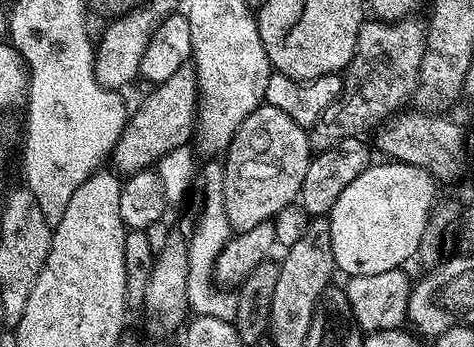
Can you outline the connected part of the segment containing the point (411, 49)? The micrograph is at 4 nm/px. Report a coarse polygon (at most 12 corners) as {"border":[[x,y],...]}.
{"border":[[363,22],[315,152],[373,132],[419,94],[428,27]]}

